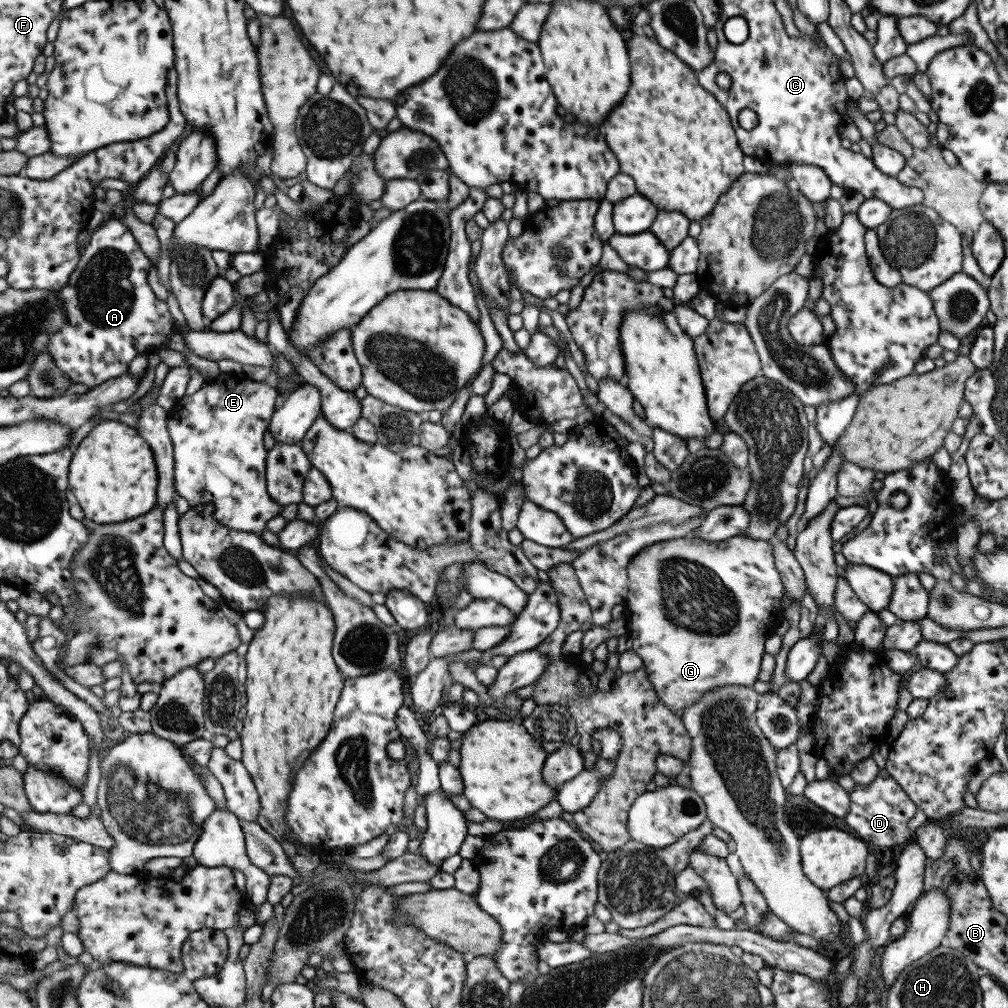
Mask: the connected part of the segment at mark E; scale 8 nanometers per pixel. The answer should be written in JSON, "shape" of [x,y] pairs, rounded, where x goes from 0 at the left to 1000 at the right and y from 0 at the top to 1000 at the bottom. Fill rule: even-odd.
{"shape":[[[222,370],[217,374],[218,379],[210,381],[210,383],[201,382],[201,384],[199,384],[194,390],[190,392],[183,392],[167,410],[166,426],[172,440],[173,476],[175,486],[181,494],[187,496],[188,502],[210,501],[212,505],[211,512],[213,512],[213,515],[218,520],[221,520],[230,526],[256,530],[264,525],[264,518],[266,518],[268,514],[277,512],[281,506],[281,502],[272,498],[265,487],[265,446],[262,443],[262,428],[267,425],[270,410],[274,406],[274,395],[276,389],[272,384],[262,380],[262,378],[232,377],[232,375],[222,375]]]}

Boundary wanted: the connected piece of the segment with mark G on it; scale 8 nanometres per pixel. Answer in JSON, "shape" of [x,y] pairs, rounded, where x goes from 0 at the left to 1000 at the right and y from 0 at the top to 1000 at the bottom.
{"shape":[[[740,530],[712,538],[702,538],[694,533],[679,533],[650,538],[630,550],[623,559],[624,588],[619,597],[622,601],[621,612],[624,619],[621,629],[627,633],[628,642],[626,644],[637,653],[643,674],[645,674],[655,695],[673,711],[677,712],[679,703],[688,699],[698,688],[702,688],[706,684],[714,684],[714,682],[723,680],[747,682],[752,676],[760,634],[769,629],[770,623],[778,613],[775,593],[779,590],[779,581],[776,579],[774,568],[770,563],[768,551],[768,545],[762,540],[762,537],[749,535]]]}

